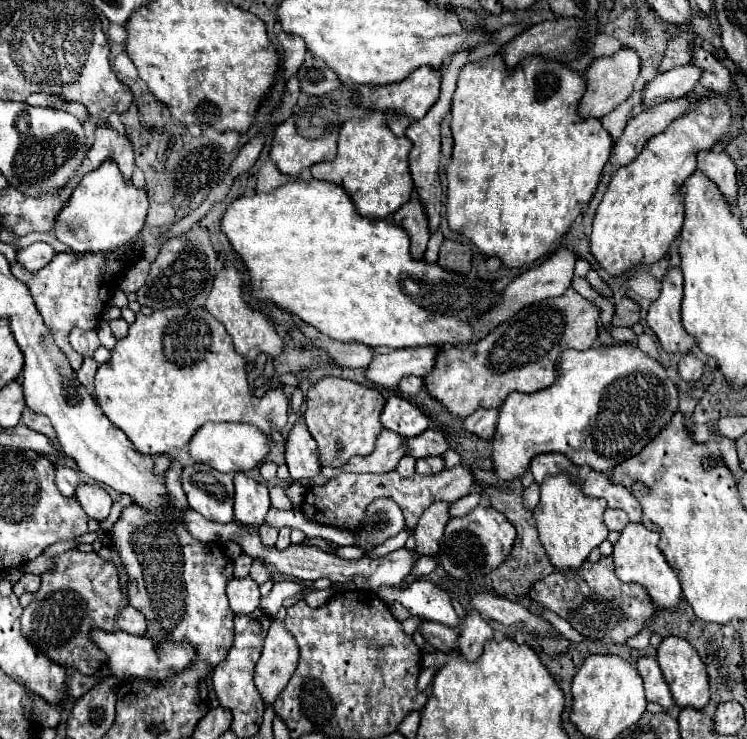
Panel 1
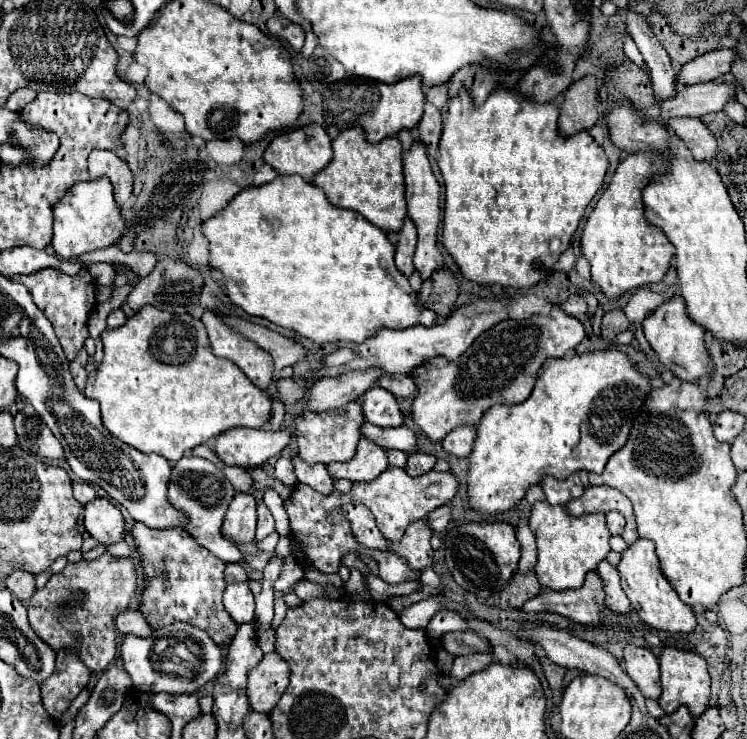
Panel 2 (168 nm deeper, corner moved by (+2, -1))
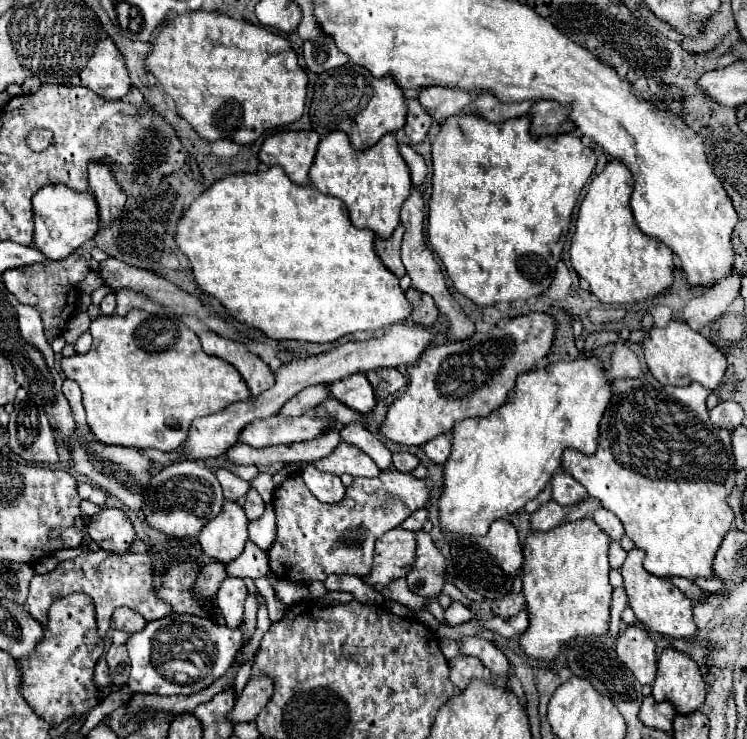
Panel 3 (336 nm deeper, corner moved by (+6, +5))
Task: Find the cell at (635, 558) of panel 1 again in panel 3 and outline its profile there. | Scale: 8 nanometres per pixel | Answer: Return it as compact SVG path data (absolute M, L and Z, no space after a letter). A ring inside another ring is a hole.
M633 548L631 552L627 552L627 558L621 566L625 592L629 596L629 606L633 608L637 620L643 622L647 628L663 634L663 636L693 638L697 628L693 622L691 600L677 586L673 586L669 580L661 580L661 578L649 574L643 568L643 558L645 558L645 552L641 548Z

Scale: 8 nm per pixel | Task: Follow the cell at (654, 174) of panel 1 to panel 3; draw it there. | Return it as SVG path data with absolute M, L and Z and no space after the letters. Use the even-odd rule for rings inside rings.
M617 158L597 174L581 202L571 240L571 264L589 282L591 292L605 304L631 304L665 292L673 284L673 252L657 238L643 234L633 218L629 200L633 174Z

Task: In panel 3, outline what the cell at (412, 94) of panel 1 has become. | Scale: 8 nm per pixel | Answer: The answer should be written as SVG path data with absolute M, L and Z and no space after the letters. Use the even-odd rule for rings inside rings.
M345 64L317 76L315 94L311 100L311 124L321 136L333 130L349 134L353 148L371 148L381 136L397 132L407 120L407 98L393 76L373 78L357 64Z

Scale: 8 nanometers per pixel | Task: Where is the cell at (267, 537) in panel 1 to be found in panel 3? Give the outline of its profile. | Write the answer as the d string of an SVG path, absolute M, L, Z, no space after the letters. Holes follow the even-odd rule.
M251 488L251 490L247 492L247 498L245 498L243 508L245 508L249 520L257 520L257 518L261 518L263 512L265 512L265 502L263 502L263 498L259 496L259 492Z

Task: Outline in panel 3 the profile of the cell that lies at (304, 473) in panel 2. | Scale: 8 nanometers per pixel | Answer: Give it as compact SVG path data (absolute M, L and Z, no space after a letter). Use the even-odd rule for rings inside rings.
M305 464L301 468L301 476L303 476L307 488L311 490L311 494L315 498L319 498L321 502L331 502L333 504L333 502L339 502L339 498L345 496L345 486L339 480L339 476L325 474L311 464Z

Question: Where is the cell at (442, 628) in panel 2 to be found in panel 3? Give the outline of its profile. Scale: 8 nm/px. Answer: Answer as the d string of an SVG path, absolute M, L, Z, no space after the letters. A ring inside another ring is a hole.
M453 602L447 610L445 610L445 622L449 626L461 626L465 622L469 622L473 618L471 610L467 606L463 606L461 602Z

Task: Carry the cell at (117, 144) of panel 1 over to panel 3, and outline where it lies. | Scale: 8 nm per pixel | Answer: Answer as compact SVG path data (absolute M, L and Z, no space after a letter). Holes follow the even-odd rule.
M97 160L89 162L89 188L97 198L101 222L113 222L113 218L117 218L125 206L125 192L109 164Z

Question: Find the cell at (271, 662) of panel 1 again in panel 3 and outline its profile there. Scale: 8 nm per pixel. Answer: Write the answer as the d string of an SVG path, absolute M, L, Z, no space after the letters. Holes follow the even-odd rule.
M255 676L251 678L241 696L237 698L233 710L231 710L231 720L233 722L249 722L255 720L257 714L265 708L265 704L269 702L269 698L273 696L273 682L269 676Z

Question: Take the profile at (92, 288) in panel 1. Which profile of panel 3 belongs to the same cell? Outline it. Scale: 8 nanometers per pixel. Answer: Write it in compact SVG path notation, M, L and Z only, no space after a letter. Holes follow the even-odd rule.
M71 254L59 262L47 260L25 268L13 268L5 272L1 278L7 290L19 298L19 302L31 304L41 312L41 318L45 322L45 336L49 338L49 342L53 342L63 334L69 318L73 318L73 314L77 312L77 300L79 300L77 284L87 276L87 272L89 264L79 254Z

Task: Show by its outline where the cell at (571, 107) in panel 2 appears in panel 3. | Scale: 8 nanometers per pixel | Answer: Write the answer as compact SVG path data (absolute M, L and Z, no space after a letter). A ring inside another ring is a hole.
M539 100L533 104L529 116L531 116L531 132L535 136L543 134L563 134L575 130L575 124L569 120L569 106L563 106L559 102L547 102Z

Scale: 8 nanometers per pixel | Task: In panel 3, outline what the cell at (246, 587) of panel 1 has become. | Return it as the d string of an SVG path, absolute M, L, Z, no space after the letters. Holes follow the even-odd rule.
M229 576L225 578L225 582L221 582L215 604L221 610L225 624L229 628L239 628L243 622L243 604L245 604L245 596L247 596L247 586L243 582L243 578L235 578Z

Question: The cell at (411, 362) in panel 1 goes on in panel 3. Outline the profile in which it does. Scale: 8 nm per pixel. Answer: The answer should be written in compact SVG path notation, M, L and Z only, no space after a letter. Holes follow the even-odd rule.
M315 384L315 386L307 386L305 390L301 390L295 398L291 398L283 408L281 414L285 416L303 416L303 414L313 414L315 408L327 400L331 396L329 392L329 384Z

